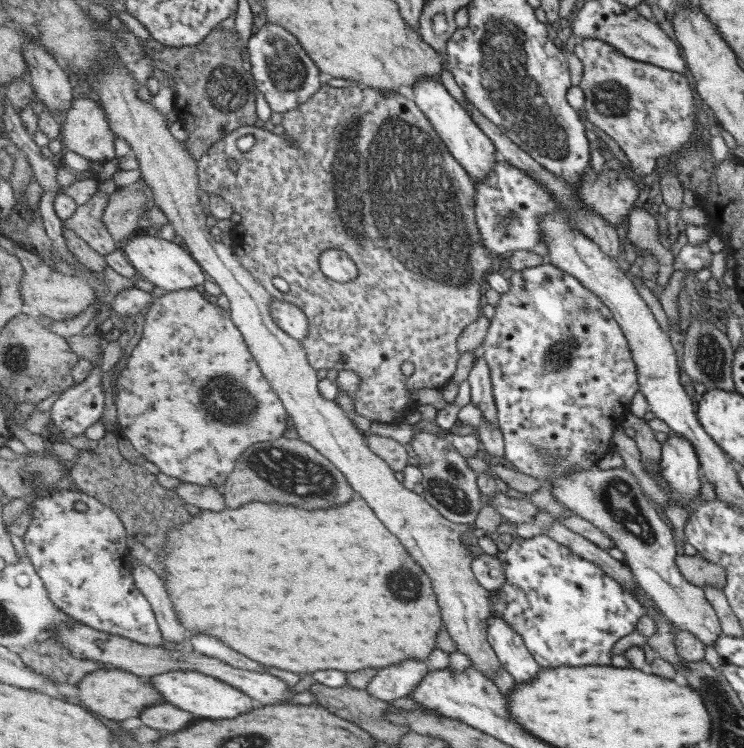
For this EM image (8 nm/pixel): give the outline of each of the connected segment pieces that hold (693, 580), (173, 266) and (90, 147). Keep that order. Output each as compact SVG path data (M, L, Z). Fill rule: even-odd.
M681 555L676 557L677 568L683 573L685 580L691 584L703 588L709 585L718 589L722 589L725 584L725 569L712 564L703 557Z
M139 232L129 240L124 252L131 264L138 270L140 277L165 292L193 289L205 282L204 268L201 268L194 256L191 256L187 250L183 250L179 244L156 237L154 233Z
M87 98L73 100L73 110L62 120L61 138L67 149L92 161L113 160L117 137L105 109Z

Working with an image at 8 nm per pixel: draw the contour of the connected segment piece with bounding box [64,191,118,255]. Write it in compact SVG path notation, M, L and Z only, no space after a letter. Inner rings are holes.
M99 191L89 202L78 205L75 215L64 221L64 228L75 230L91 248L102 255L118 250L118 242L104 222L104 212L109 205L109 199L111 194Z

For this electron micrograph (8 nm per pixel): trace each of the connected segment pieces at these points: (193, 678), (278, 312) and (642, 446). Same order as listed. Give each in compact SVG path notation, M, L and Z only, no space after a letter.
M199 671L161 673L152 675L149 680L155 685L157 692L165 696L163 700L189 712L195 712L197 718L237 718L239 714L251 712L259 704L232 684Z
M273 297L273 305L277 324L293 338L303 341L309 335L310 325L303 309L281 297Z
M627 412L623 418L623 428L632 427L636 431L634 440L640 451L640 461L643 469L651 475L651 470L657 472L657 466L660 461L660 443L657 442L656 434L649 428L647 421L637 419Z

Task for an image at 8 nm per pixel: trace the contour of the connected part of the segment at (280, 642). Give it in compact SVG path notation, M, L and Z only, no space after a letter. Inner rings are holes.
M361 496L335 510L329 508L329 510L315 510L315 512L307 512L307 510L301 510L295 506L285 508L281 504L261 504L261 502L245 504L239 510L231 508L225 508L221 512L202 510L201 513L193 515L191 521L185 521L185 523L169 529L169 539L165 543L165 554L163 554L163 564L167 570L167 578L165 578L167 592L177 608L177 616L181 618L181 623L187 628L189 634L193 634L193 636L209 634L213 638L219 638L221 642L225 642L239 654L249 656L251 660L257 660L265 666L298 673L300 676L311 675L313 672L329 670L329 668L348 673L361 670L361 668L371 668L371 666L385 668L389 664L399 664L405 658L427 661L429 654L433 652L434 648L437 648L437 639L440 638L441 630L444 630L445 625L444 617L441 618L443 614L439 612L439 606L437 606L437 596L433 592L429 576L413 560L401 540L379 518Z

